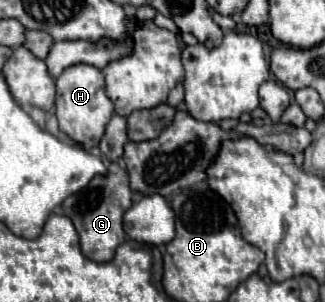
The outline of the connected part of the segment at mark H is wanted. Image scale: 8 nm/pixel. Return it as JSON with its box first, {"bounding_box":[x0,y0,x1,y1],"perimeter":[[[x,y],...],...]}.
{"bounding_box":[56,64,114,150],"perimeter":[[[74,64],[56,78],[56,118],[60,132],[64,132],[72,142],[86,150],[96,148],[112,114],[114,106],[104,92],[104,76],[98,68],[88,64]]]}

